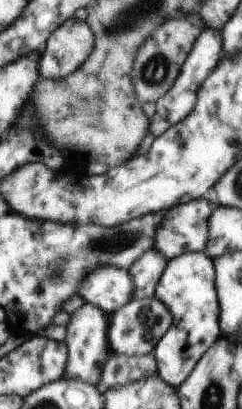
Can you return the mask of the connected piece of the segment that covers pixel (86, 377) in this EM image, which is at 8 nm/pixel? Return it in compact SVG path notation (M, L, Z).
M83 304L70 314L67 324L67 334L64 342L68 347L67 369L63 377L67 380L80 380L96 387L103 375L104 363L108 357L108 321L102 313L102 308L94 304Z

